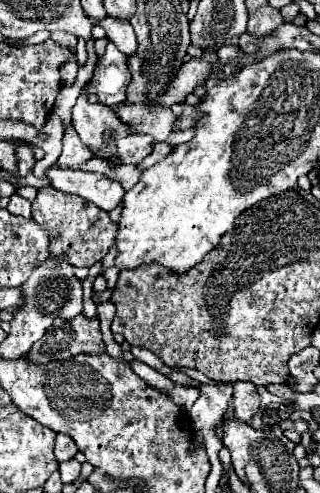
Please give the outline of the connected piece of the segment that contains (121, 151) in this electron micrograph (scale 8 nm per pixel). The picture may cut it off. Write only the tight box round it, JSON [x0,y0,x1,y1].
[118,134,154,164]

